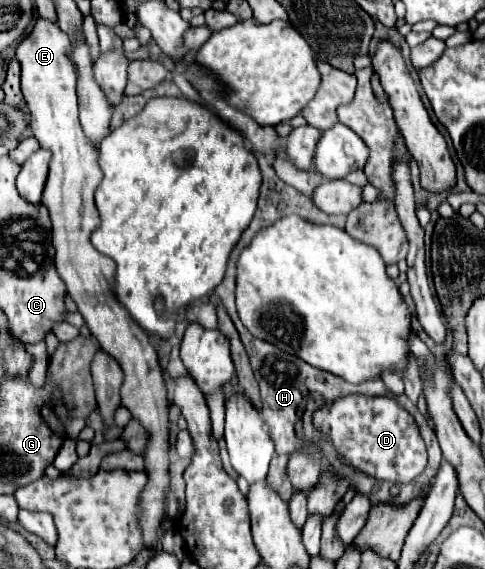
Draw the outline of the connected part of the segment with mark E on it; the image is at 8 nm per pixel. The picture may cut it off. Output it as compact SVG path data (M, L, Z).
M38 17L34 29L18 43L16 47L16 59L22 65L22 93L24 93L24 101L26 107L30 111L32 117L32 135L38 139L38 143L48 149L52 153L52 161L50 161L50 173L48 173L48 181L42 193L42 205L46 205L46 209L50 211L50 221L52 221L52 245L56 249L54 255L54 265L62 277L62 281L66 283L68 295L76 301L78 311L82 313L82 317L86 319L86 325L90 327L92 335L98 339L100 347L110 353L122 367L124 371L124 383L122 383L122 405L126 409L130 409L130 413L146 427L150 439L148 439L148 447L146 447L146 469L148 469L148 485L142 493L142 515L140 515L140 525L144 531L144 547L150 547L156 543L158 537L158 529L160 523L164 519L164 505L166 505L166 493L170 487L170 479L168 479L168 467L170 467L170 457L168 457L168 435L170 435L170 403L168 403L168 385L166 379L162 375L160 363L158 363L158 355L156 349L150 341L148 333L142 333L142 329L136 325L136 321L132 321L132 317L128 317L128 311L124 309L124 305L120 305L120 301L116 301L116 297L112 297L112 281L116 275L116 263L110 257L104 257L90 241L92 229L96 229L96 225L100 225L100 215L96 213L96 205L92 201L96 187L102 181L102 171L98 165L98 151L94 149L94 145L86 139L80 121L78 121L78 93L76 93L76 65L72 65L72 61L68 61L68 49L70 49L70 39L66 33L60 31L60 27L52 21L46 21L42 17Z

